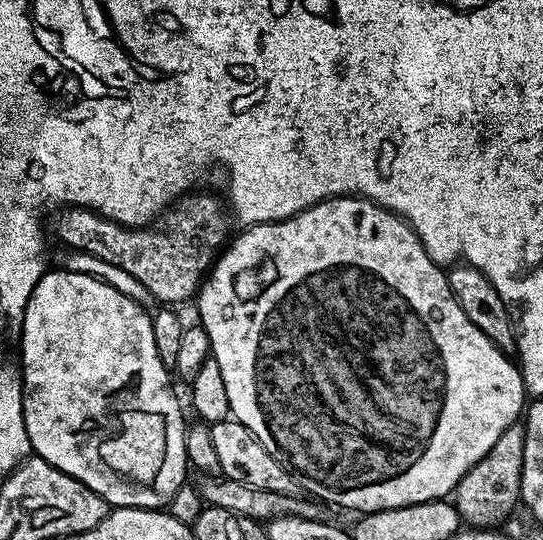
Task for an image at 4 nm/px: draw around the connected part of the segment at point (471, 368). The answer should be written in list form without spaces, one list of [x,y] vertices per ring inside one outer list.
[[[337,196],[334,200],[322,200],[320,204],[315,204],[295,216],[290,216],[288,220],[273,220],[269,224],[252,224],[243,230],[243,233],[235,241],[233,240],[230,241],[230,244],[232,243],[231,249],[229,249],[229,244],[226,251],[214,261],[209,275],[204,279],[197,293],[197,301],[199,300],[197,320],[209,334],[211,356],[217,362],[217,366],[221,366],[221,378],[225,378],[225,390],[229,393],[231,416],[240,420],[259,439],[261,446],[265,446],[265,450],[269,450],[269,454],[273,454],[273,458],[277,458],[279,465],[295,479],[296,485],[300,489],[304,488],[302,491],[308,497],[319,502],[326,502],[328,505],[331,503],[340,504],[343,508],[356,508],[356,513],[359,514],[380,512],[386,508],[413,506],[430,500],[442,500],[450,497],[466,472],[477,462],[481,462],[481,458],[485,458],[485,454],[489,454],[489,450],[493,450],[493,442],[497,442],[497,438],[501,438],[505,429],[520,419],[525,408],[525,399],[523,400],[525,389],[523,374],[519,371],[516,361],[508,353],[501,351],[496,344],[489,342],[489,338],[485,338],[485,334],[481,334],[481,330],[477,330],[477,326],[473,326],[473,322],[469,322],[469,318],[465,318],[465,310],[461,310],[457,298],[453,298],[453,290],[449,290],[447,272],[440,265],[431,261],[429,254],[423,249],[423,243],[419,241],[417,234],[407,224],[407,221],[396,216],[388,208],[383,208],[380,204],[372,204],[370,200],[358,196]]]

